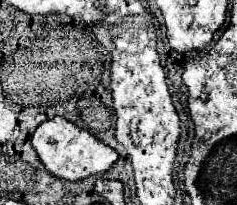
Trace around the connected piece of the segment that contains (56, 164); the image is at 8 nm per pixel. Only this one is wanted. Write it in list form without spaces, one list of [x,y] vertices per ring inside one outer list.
[[[53,117],[41,123],[31,141],[33,141],[35,151],[39,153],[39,159],[49,169],[49,173],[53,173],[55,177],[67,179],[67,181],[81,181],[89,175],[105,173],[119,159],[115,149],[111,149],[109,145],[99,141],[95,135],[91,135],[85,129],[79,129],[77,125],[73,125],[71,121],[63,117]]]

